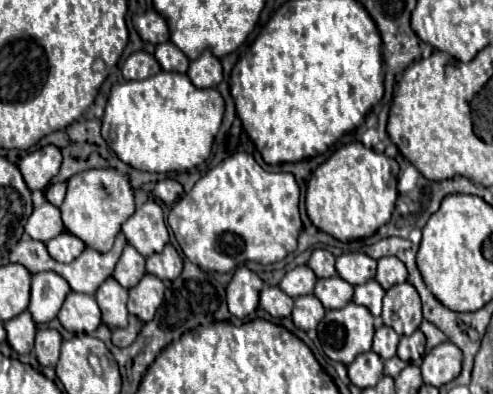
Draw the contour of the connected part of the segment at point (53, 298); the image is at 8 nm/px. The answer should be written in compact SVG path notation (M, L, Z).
M44 271L32 275L32 297L28 311L36 319L38 325L54 319L64 303L64 297L70 293L70 285L66 279L56 275L54 271Z

